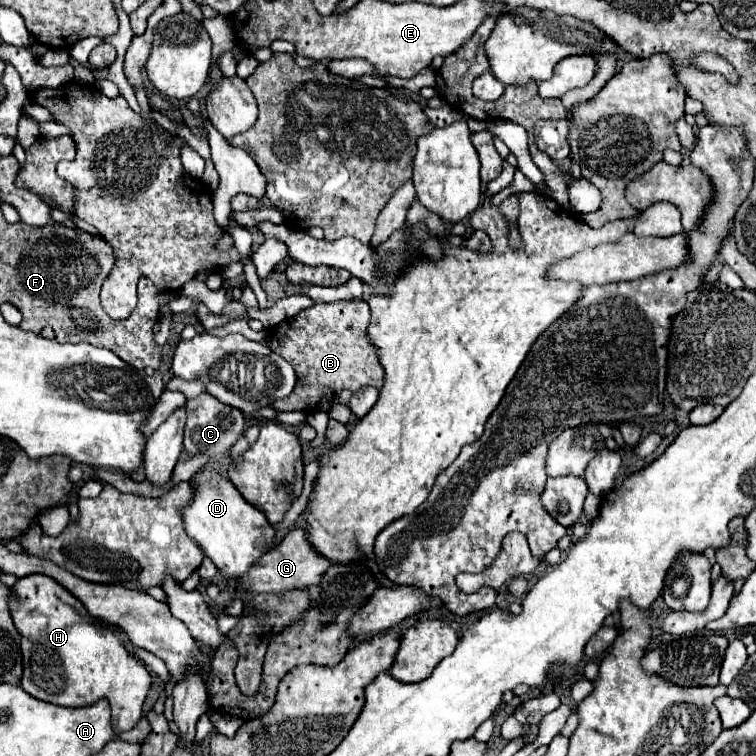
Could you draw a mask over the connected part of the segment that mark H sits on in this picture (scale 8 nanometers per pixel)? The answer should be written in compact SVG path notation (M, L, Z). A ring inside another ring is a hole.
M48 575L22 577L14 583L12 593L16 597L12 599L12 617L26 641L22 643L22 655L24 655L24 675L20 681L22 689L36 699L64 707L84 707L106 697L110 701L112 727L116 729L116 735L120 731L132 729L142 717L142 705L152 685L152 679L148 669L138 659L130 657L120 637L114 635L110 637L110 631L94 617L90 617L86 607Z

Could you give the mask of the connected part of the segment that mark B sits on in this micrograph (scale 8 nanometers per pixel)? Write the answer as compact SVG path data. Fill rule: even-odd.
M362 299L334 303L316 303L314 307L300 311L296 317L278 323L270 331L270 345L268 347L274 353L282 355L294 367L294 371L298 375L298 385L294 387L290 397L278 399L272 407L278 409L278 411L304 411L304 413L310 413L312 409L316 409L324 389L332 389L334 393L338 393L340 389L358 391L364 385L372 385L372 387L380 389L384 385L384 369L380 365L376 345L372 345L370 339L366 337L368 335L368 325L370 325L370 307ZM300 379L306 379L306 385L300 385Z

